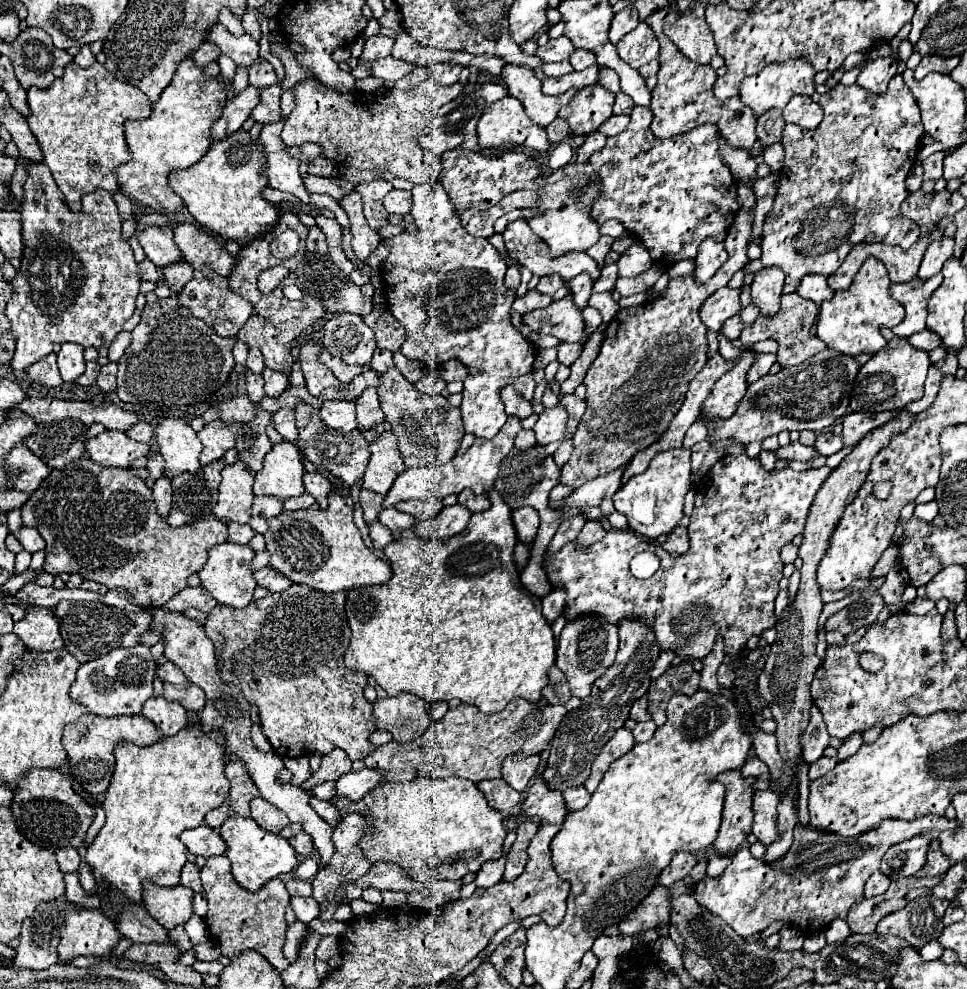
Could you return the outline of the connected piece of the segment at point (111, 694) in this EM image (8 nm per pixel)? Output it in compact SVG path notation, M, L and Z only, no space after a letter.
M136 644L132 648L118 648L90 660L78 668L76 680L70 686L70 698L84 704L88 712L98 716L122 716L122 714L140 714L142 704L152 698L152 682L156 676L156 662L148 646Z

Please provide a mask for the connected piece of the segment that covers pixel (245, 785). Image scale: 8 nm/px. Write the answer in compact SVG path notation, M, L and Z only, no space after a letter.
M240 760L226 764L226 778L230 780L230 794L228 794L228 800L220 808L214 808L206 816L206 826L210 828L220 828L222 822L234 814L250 816L250 800L260 796L256 784L250 780Z

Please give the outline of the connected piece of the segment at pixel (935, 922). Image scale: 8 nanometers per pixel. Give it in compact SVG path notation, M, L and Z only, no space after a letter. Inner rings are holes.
M920 896L908 902L902 912L886 916L880 920L878 934L894 934L914 948L922 948L930 940L938 940L944 930L942 918L950 900L940 900L934 896Z

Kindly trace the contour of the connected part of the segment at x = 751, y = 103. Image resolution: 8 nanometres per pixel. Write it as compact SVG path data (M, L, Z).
M786 60L786 62L780 62L780 64L768 64L764 70L760 70L758 74L742 80L742 86L740 86L740 100L754 110L756 116L762 116L766 110L770 108L778 108L782 110L792 96L796 94L806 94L806 96L812 96L814 90L816 90L816 84L814 84L814 74L816 70L810 66L808 60Z

